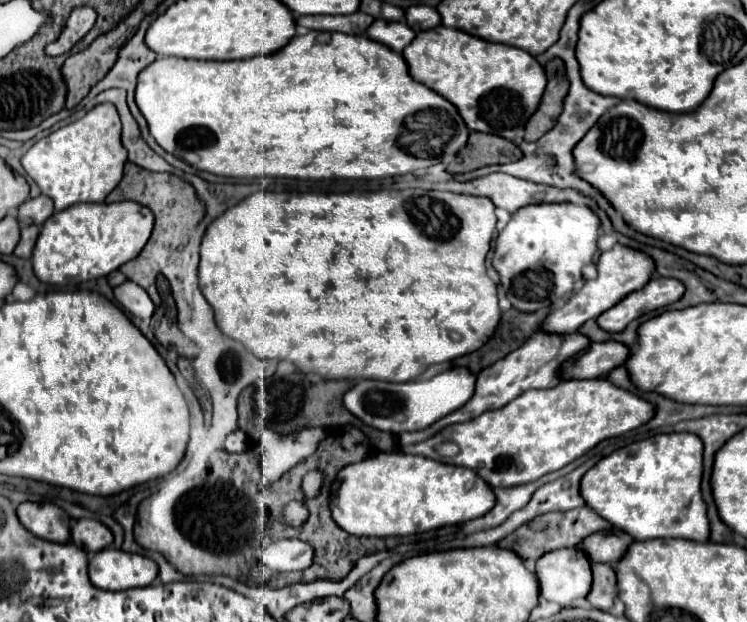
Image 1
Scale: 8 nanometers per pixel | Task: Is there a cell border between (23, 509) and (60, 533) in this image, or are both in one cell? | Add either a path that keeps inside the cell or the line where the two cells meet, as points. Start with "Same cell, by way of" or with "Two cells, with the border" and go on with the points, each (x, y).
Same cell, by way of (56, 522)

